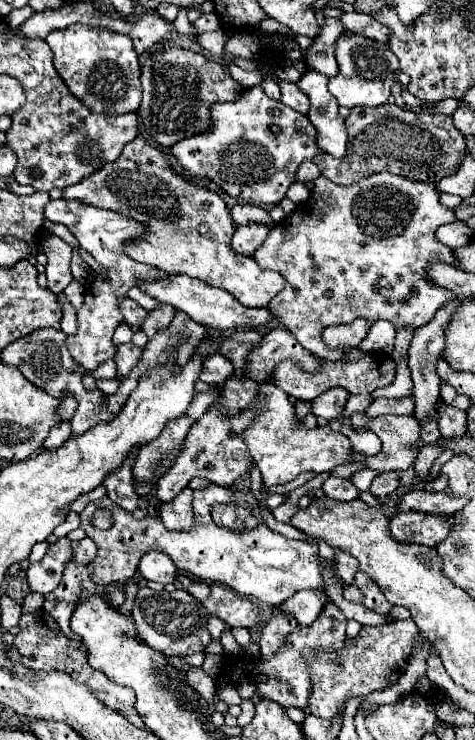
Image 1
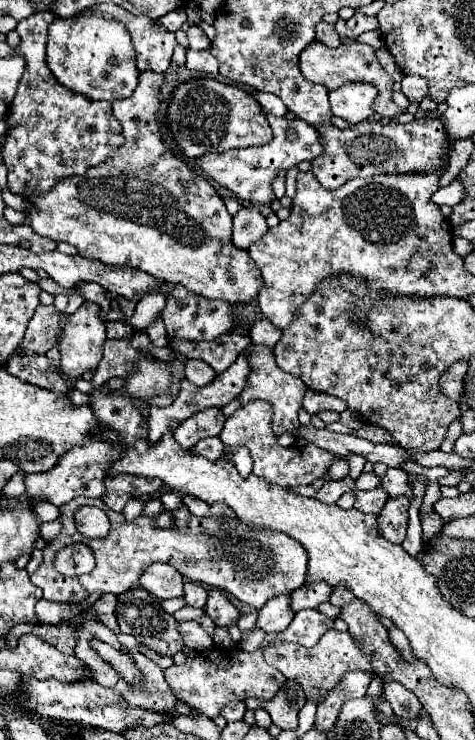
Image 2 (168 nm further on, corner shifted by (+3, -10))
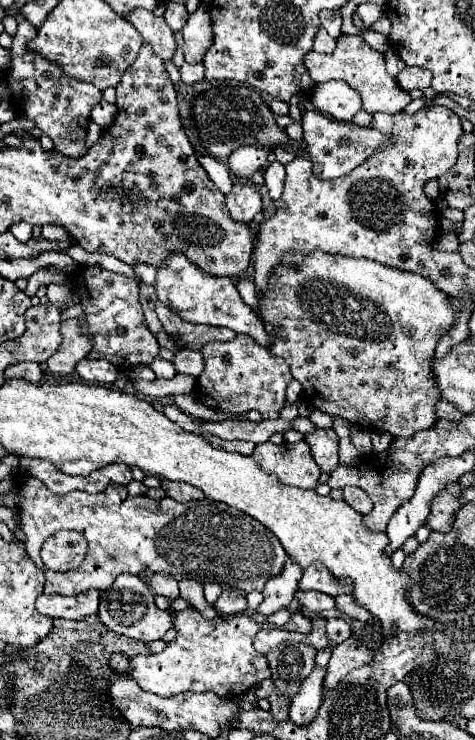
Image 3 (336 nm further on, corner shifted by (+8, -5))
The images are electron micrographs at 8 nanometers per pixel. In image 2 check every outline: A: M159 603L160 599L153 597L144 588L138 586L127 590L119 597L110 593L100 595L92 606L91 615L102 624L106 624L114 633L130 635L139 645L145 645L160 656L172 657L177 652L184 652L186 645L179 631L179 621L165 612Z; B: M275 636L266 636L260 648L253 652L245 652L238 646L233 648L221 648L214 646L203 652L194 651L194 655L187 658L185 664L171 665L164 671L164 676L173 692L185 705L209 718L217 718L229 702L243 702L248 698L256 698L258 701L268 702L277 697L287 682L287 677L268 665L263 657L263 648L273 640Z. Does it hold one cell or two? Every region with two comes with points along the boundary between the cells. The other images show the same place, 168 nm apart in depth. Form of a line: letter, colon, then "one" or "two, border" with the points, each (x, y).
A: two, border (117, 597), (115, 615), (120, 632)
B: one

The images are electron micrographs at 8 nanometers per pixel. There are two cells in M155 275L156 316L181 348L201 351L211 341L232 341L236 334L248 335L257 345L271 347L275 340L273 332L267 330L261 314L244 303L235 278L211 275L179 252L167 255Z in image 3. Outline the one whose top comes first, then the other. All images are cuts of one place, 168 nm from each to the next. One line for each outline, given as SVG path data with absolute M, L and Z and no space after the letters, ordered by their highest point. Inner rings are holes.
M179 252L167 255L156 268L155 275L153 286L157 300L176 312L183 321L232 329L235 334L252 337L257 345L271 347L275 340L273 332L267 330L267 323L262 320L261 314L244 303L236 288L235 278L211 275Z
M159 300L155 305L155 311L165 331L181 348L201 351L204 345L211 341L228 342L236 337L232 329L183 321L183 318Z

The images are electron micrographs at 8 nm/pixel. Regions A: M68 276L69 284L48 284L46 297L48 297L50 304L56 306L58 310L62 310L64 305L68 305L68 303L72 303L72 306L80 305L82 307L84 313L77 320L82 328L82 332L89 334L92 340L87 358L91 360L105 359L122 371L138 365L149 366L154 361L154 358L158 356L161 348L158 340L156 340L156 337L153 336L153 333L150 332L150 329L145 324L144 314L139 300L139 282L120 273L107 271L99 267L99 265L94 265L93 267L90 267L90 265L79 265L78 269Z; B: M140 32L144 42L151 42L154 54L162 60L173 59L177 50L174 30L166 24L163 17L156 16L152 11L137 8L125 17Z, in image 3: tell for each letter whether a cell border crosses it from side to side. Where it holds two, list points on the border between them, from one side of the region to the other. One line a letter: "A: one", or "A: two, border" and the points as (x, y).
A: one
B: one

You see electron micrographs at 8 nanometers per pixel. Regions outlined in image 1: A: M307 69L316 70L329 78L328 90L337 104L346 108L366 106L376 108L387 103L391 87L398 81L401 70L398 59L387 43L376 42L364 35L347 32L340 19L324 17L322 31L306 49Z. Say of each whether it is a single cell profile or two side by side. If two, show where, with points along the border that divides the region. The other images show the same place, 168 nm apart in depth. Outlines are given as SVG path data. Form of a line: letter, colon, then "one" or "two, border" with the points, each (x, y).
A: two, border (347, 32), (337, 40), (334, 57), (338, 72), (329, 79)

